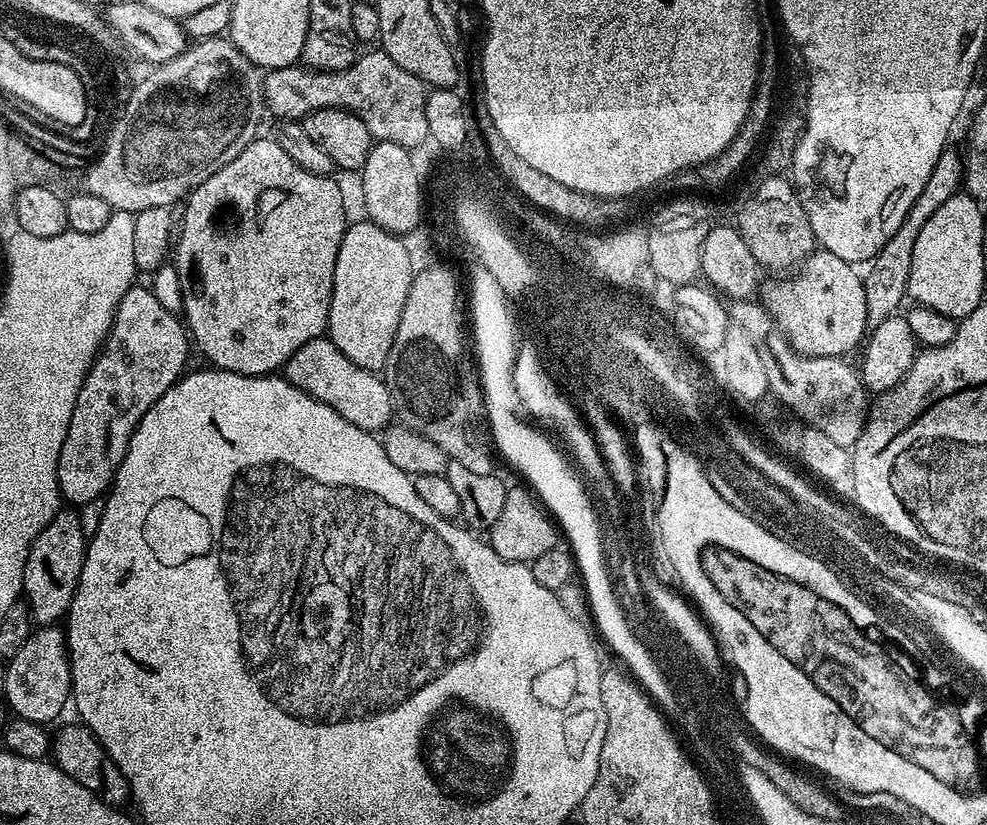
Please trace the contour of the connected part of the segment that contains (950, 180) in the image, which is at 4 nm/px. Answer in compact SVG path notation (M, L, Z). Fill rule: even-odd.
M952 146L945 147L944 152L934 162L934 170L930 170L930 178L926 178L926 186L922 186L922 194L918 194L914 206L910 206L910 214L902 218L902 226L894 233L894 238L882 246L882 250L870 261L872 268L863 273L864 289L866 290L866 318L867 327L873 329L878 327L886 318L897 315L900 303L905 303L908 291L908 279L910 278L910 266L912 265L912 251L918 233L922 226L926 226L926 218L931 216L942 207L950 198L961 191L964 183L964 158L959 151L955 152Z

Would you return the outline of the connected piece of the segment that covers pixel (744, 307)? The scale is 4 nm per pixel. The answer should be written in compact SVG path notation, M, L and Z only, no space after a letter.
M729 299L725 308L729 325L741 327L754 342L764 365L768 392L785 408L791 409L807 427L822 431L838 446L855 445L868 413L868 392L857 369L841 357L798 354L777 331L772 316L753 299Z

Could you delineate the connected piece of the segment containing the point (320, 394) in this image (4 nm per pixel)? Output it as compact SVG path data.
M322 335L306 342L285 362L282 375L298 390L307 396L313 396L318 402L330 406L330 410L338 410L346 422L354 422L362 430L376 434L388 427L394 416L390 390L377 373L366 370L362 366L354 366L338 346L327 336Z

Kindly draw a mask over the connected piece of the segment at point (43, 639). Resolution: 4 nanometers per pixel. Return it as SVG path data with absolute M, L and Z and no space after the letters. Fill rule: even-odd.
M40 626L6 664L6 686L2 696L8 699L13 717L35 724L51 725L51 720L61 719L60 711L70 704L72 695L72 671L68 661L68 638L60 626Z

